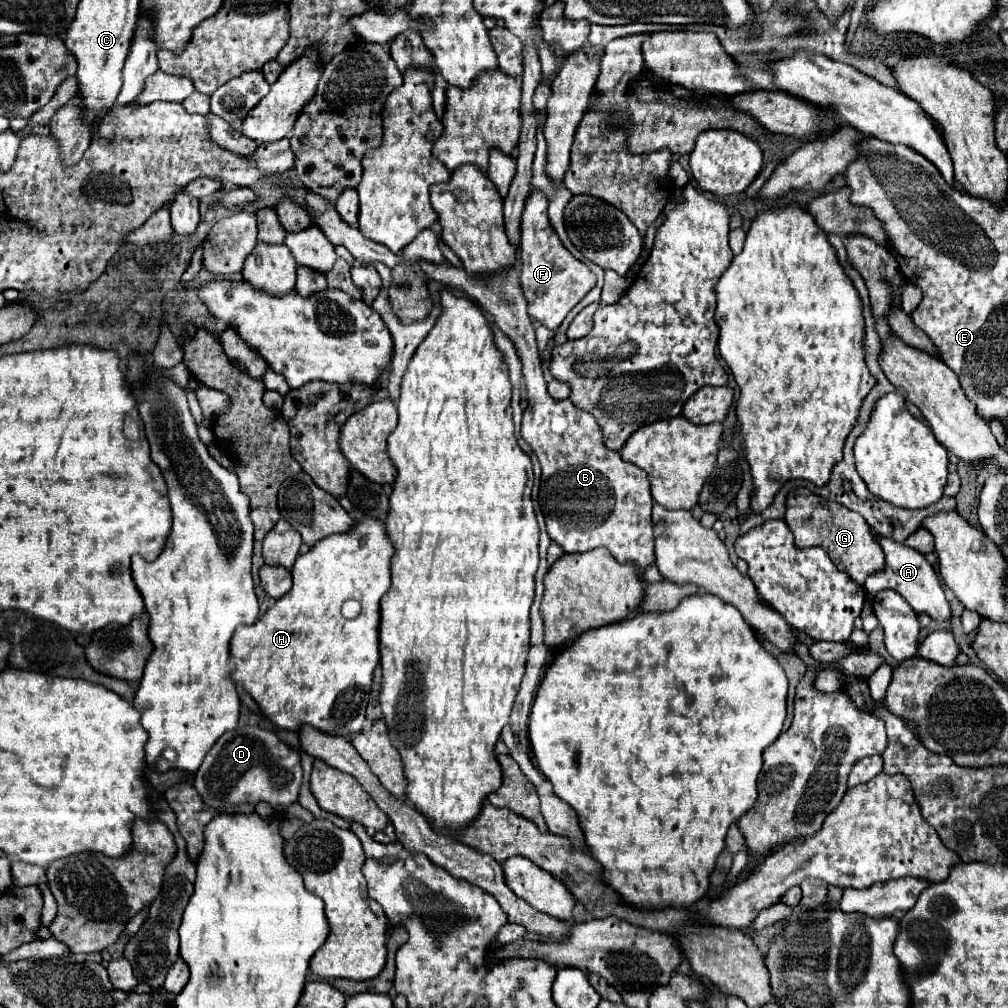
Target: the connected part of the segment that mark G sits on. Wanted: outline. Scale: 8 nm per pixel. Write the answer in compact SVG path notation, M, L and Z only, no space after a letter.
M800 486L788 494L784 520L794 534L796 546L824 548L828 552L828 556L832 558L832 562L842 572L848 572L848 576L852 576L858 584L864 584L868 574L872 574L884 566L884 554L880 552L880 544L876 544L864 518L860 518L856 512L852 512L836 502L828 502L828 500L816 496L808 488Z

